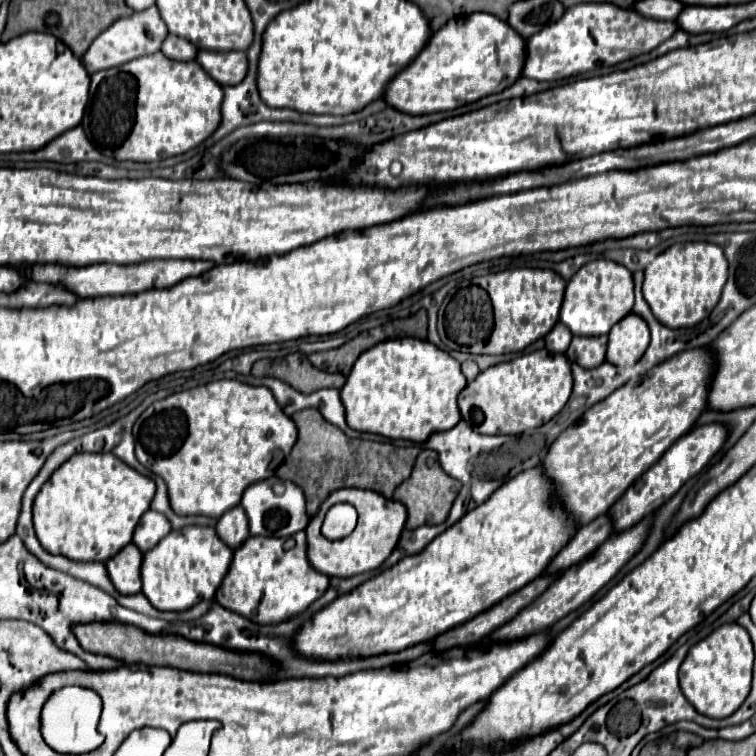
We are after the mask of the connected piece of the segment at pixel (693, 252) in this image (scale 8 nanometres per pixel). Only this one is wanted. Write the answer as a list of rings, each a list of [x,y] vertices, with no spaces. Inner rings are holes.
[[[708,242],[674,244],[654,258],[644,270],[642,294],[658,322],[668,328],[688,328],[702,322],[718,304],[728,278],[728,262],[722,248]]]

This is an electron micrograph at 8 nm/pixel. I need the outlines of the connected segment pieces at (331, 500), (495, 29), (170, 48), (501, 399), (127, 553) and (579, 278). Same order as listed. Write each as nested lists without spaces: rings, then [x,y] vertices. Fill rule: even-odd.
[[[360,488],[336,490],[322,502],[318,512],[310,518],[310,524],[306,528],[308,560],[310,560],[312,568],[316,568],[320,574],[326,574],[330,578],[332,576],[350,578],[350,576],[356,576],[362,572],[376,570],[396,548],[396,540],[400,538],[400,532],[404,530],[404,522],[406,522],[406,508],[396,500],[386,500],[378,492],[368,492],[368,490],[360,490]],[[338,502],[348,502],[356,508],[358,524],[350,536],[346,536],[338,542],[330,542],[328,538],[322,536],[320,528],[322,528],[326,512]]]
[[[482,12],[450,18],[430,36],[408,68],[388,82],[382,98],[404,114],[456,110],[512,86],[520,78],[520,64],[524,64],[524,38],[516,36],[504,20]]]
[[[168,34],[162,42],[162,54],[170,60],[194,60],[196,58],[196,46],[180,36]]]
[[[536,350],[480,372],[460,392],[458,408],[462,418],[478,434],[522,434],[550,422],[566,406],[570,392],[572,372],[568,358]]]
[[[126,544],[116,556],[106,560],[108,576],[120,594],[140,592],[140,560],[142,552],[134,544]]]
[[[594,260],[584,264],[566,284],[566,294],[560,310],[560,322],[570,328],[574,336],[602,336],[630,314],[634,304],[634,282],[628,268],[612,260]]]

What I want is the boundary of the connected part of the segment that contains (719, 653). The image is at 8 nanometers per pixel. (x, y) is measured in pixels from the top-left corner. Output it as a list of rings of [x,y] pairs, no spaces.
[[[730,622],[716,628],[710,636],[690,648],[680,666],[680,688],[700,714],[710,718],[726,718],[740,708],[750,692],[752,664],[754,650],[748,632],[744,632],[740,624]]]

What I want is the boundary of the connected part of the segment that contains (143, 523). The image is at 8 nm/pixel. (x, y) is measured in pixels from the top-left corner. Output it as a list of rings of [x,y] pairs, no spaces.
[[[148,510],[148,512],[140,518],[140,522],[138,522],[138,526],[136,526],[136,530],[134,530],[134,536],[132,536],[132,542],[134,542],[142,552],[146,552],[148,548],[156,546],[170,530],[172,530],[172,526],[168,524],[168,520],[166,520],[164,514],[154,512],[154,510]]]

